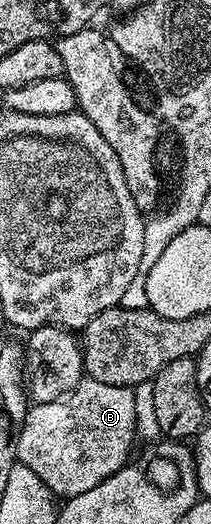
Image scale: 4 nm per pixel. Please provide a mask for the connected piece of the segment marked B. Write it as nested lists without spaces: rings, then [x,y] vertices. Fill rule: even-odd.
[[[83,378],[78,383],[77,396],[78,400],[63,398],[47,404],[34,404],[27,411],[26,421],[18,439],[17,463],[32,470],[33,474],[44,482],[44,486],[48,486],[48,490],[58,498],[84,494],[84,490],[92,490],[92,486],[100,486],[104,478],[126,467],[131,459],[130,447],[134,442],[136,443],[137,426],[133,388],[108,386],[104,382]]]

